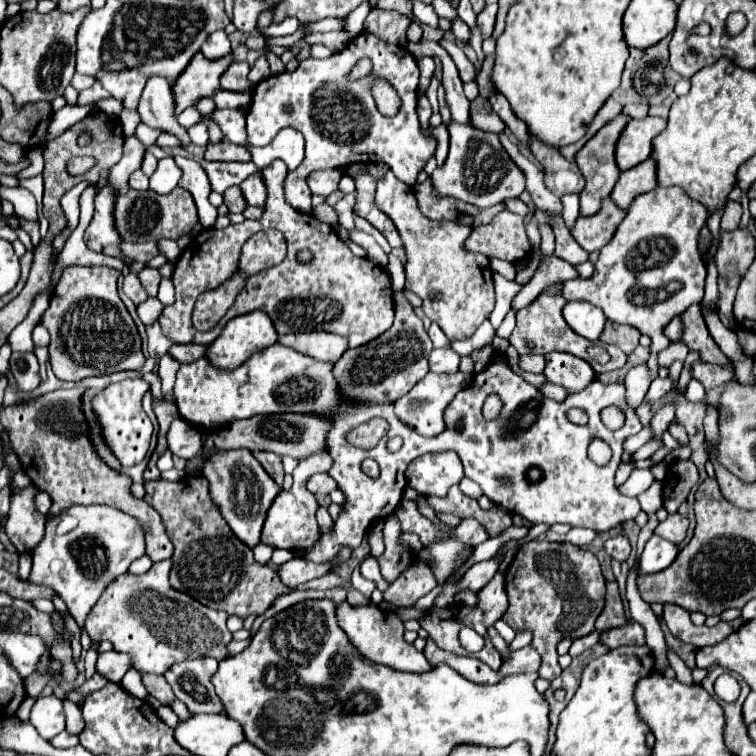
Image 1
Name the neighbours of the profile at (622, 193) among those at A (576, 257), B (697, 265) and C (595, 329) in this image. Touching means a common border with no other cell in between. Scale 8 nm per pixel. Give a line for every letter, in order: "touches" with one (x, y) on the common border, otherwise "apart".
A: apart
B: touches (641, 194)
C: apart

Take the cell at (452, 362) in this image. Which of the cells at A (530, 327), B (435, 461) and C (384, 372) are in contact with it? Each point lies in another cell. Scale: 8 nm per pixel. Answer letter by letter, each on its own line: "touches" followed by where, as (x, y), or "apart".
A: apart
B: apart
C: touches (427, 360)

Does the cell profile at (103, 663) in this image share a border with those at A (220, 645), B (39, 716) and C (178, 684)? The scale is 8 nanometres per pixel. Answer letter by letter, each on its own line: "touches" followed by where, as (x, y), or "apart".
A: touches (124, 656)
B: apart
C: apart

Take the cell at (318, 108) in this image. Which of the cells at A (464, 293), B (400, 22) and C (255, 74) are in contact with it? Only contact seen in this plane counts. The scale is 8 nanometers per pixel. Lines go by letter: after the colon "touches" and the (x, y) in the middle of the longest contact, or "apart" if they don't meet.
A: touches (400, 179)
B: touches (383, 40)
C: touches (262, 79)

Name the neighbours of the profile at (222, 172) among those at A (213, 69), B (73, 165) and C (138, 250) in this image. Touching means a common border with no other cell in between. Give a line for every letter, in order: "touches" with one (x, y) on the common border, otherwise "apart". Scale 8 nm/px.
A: apart
B: apart
C: apart

